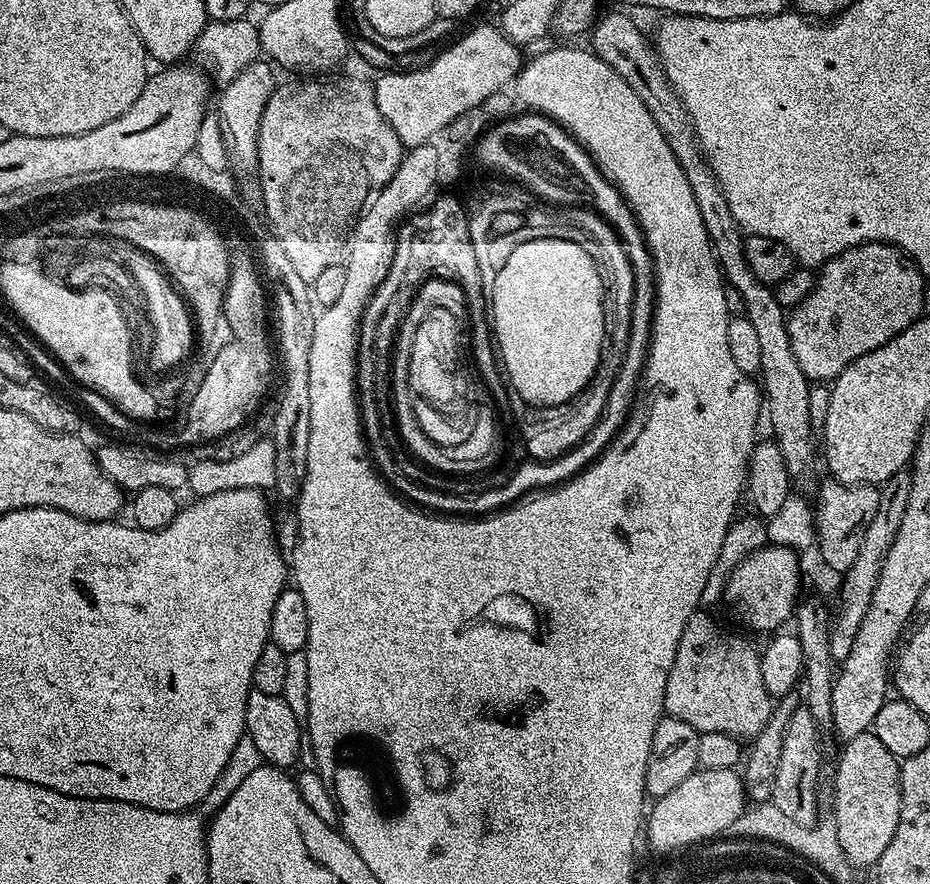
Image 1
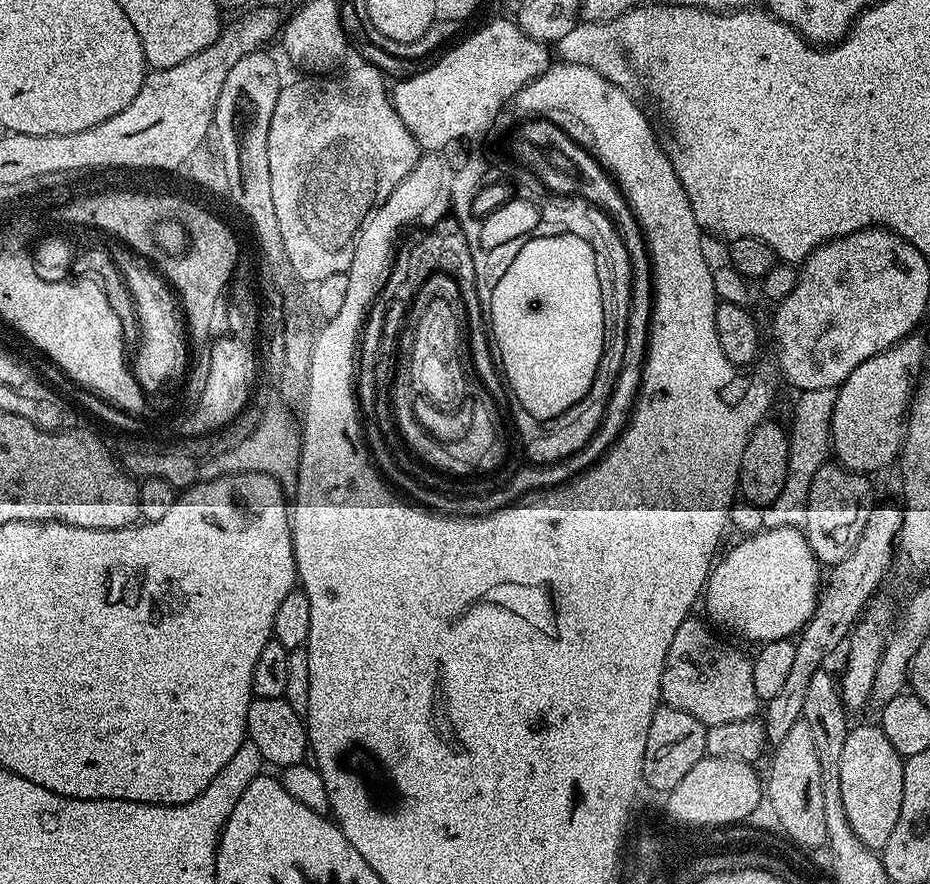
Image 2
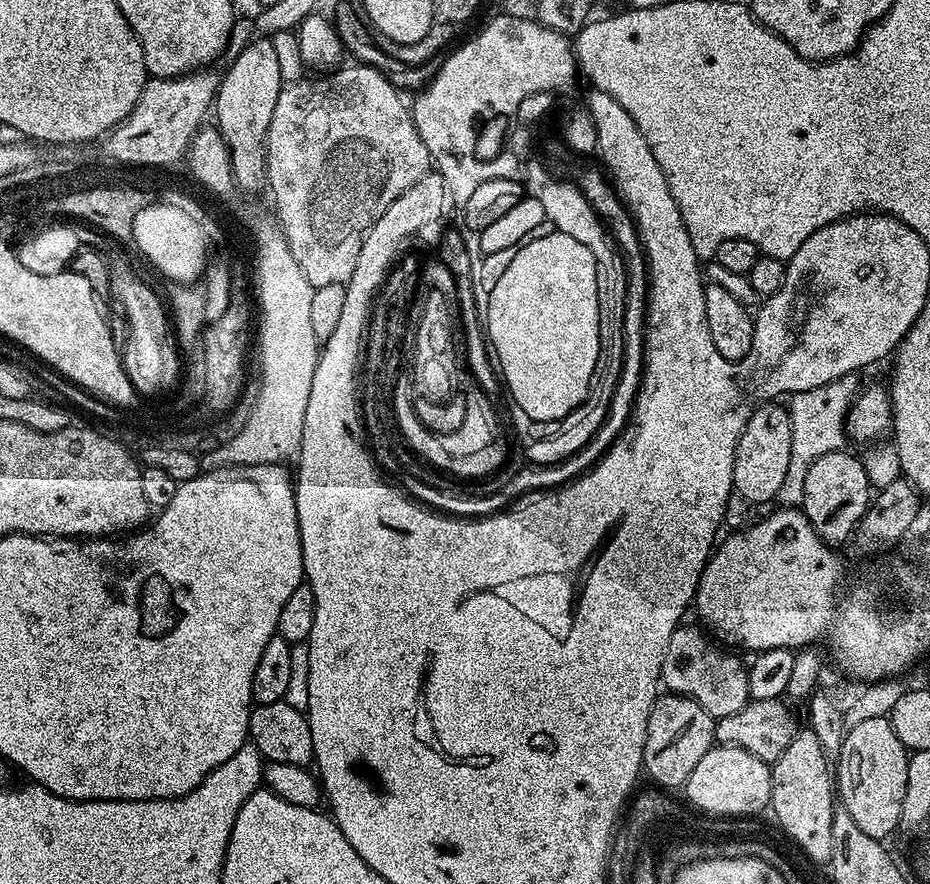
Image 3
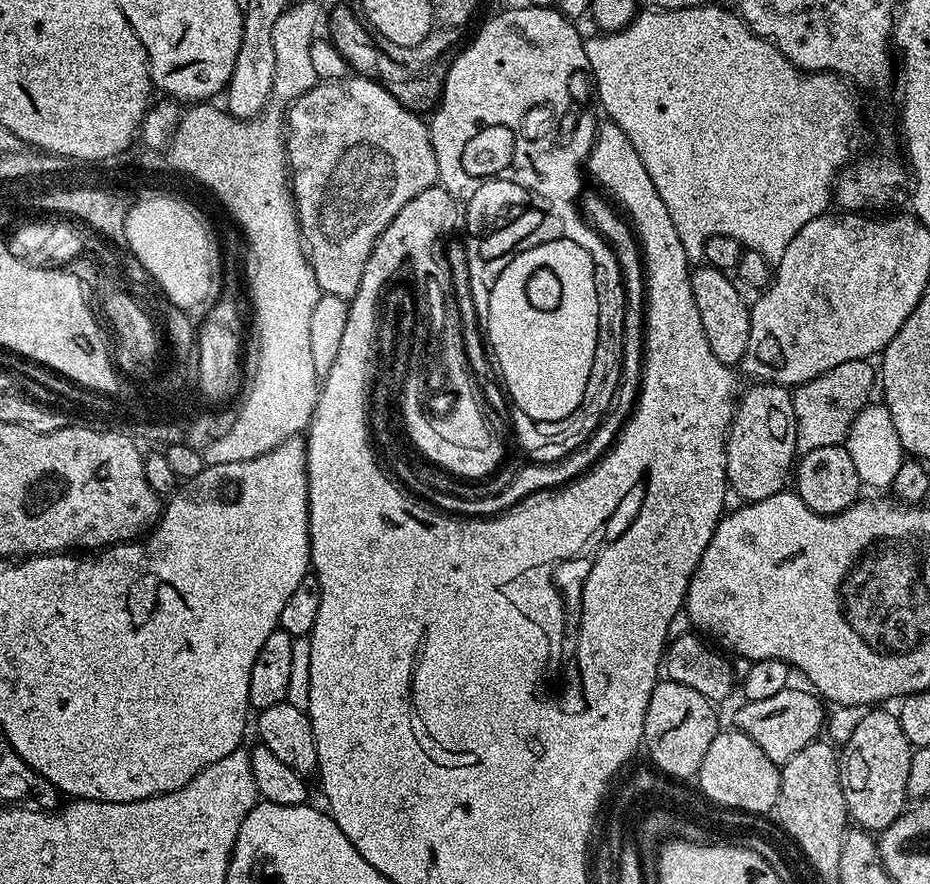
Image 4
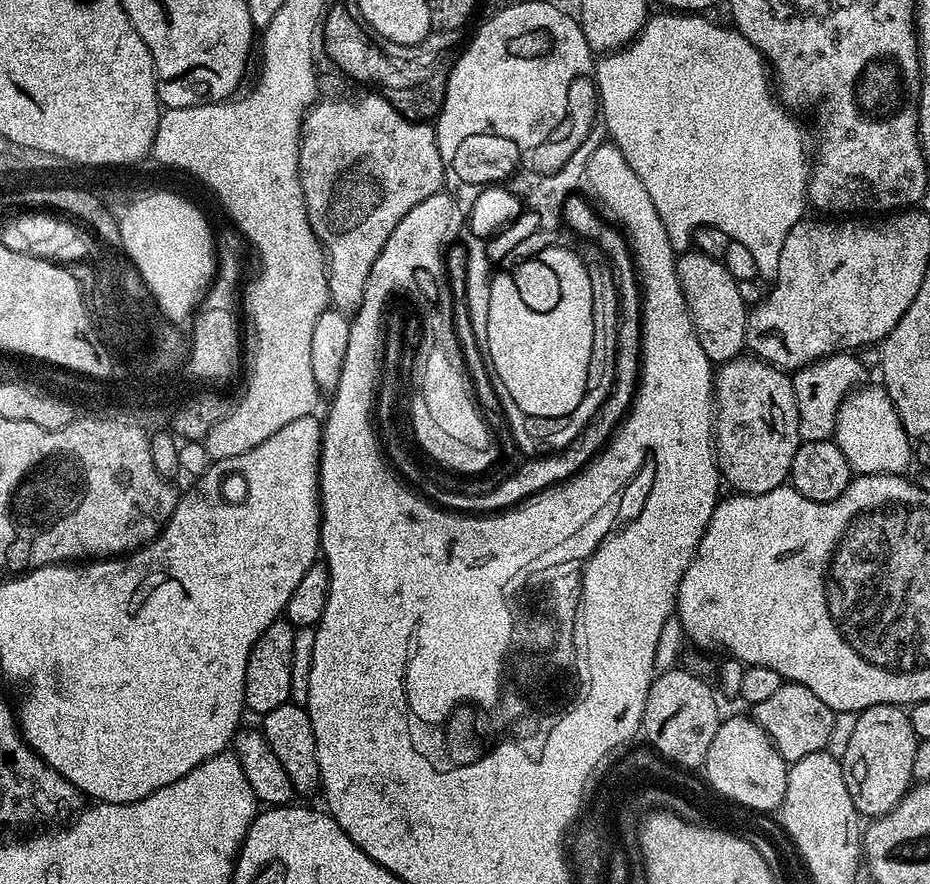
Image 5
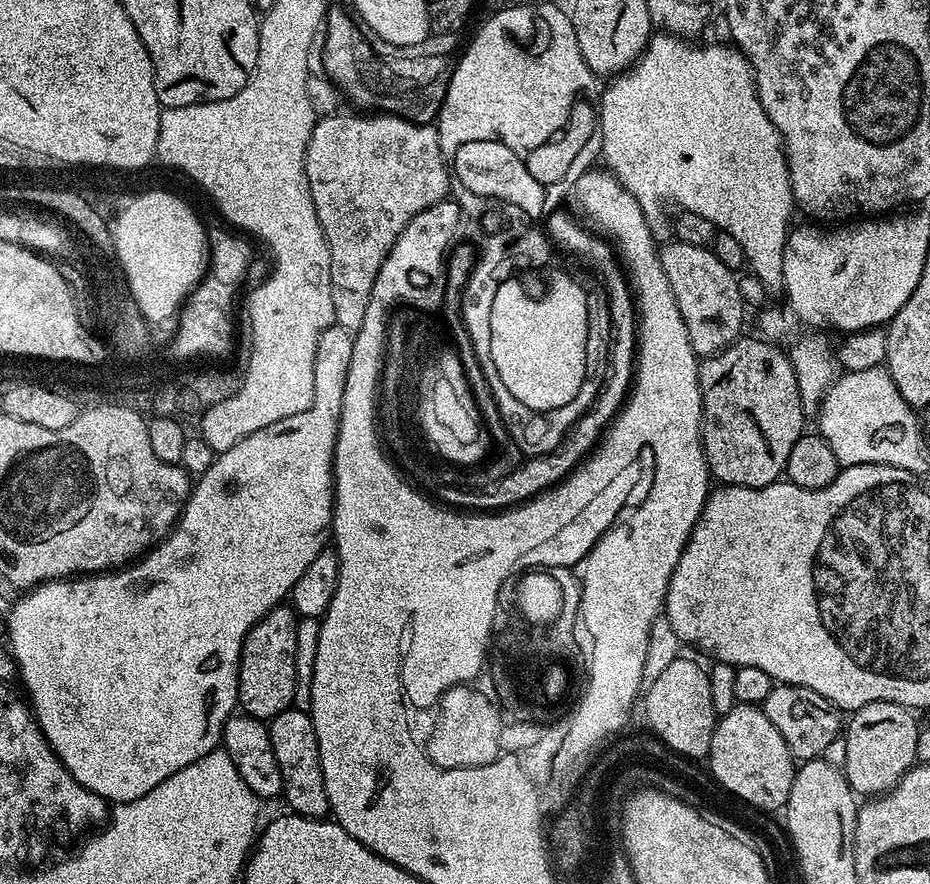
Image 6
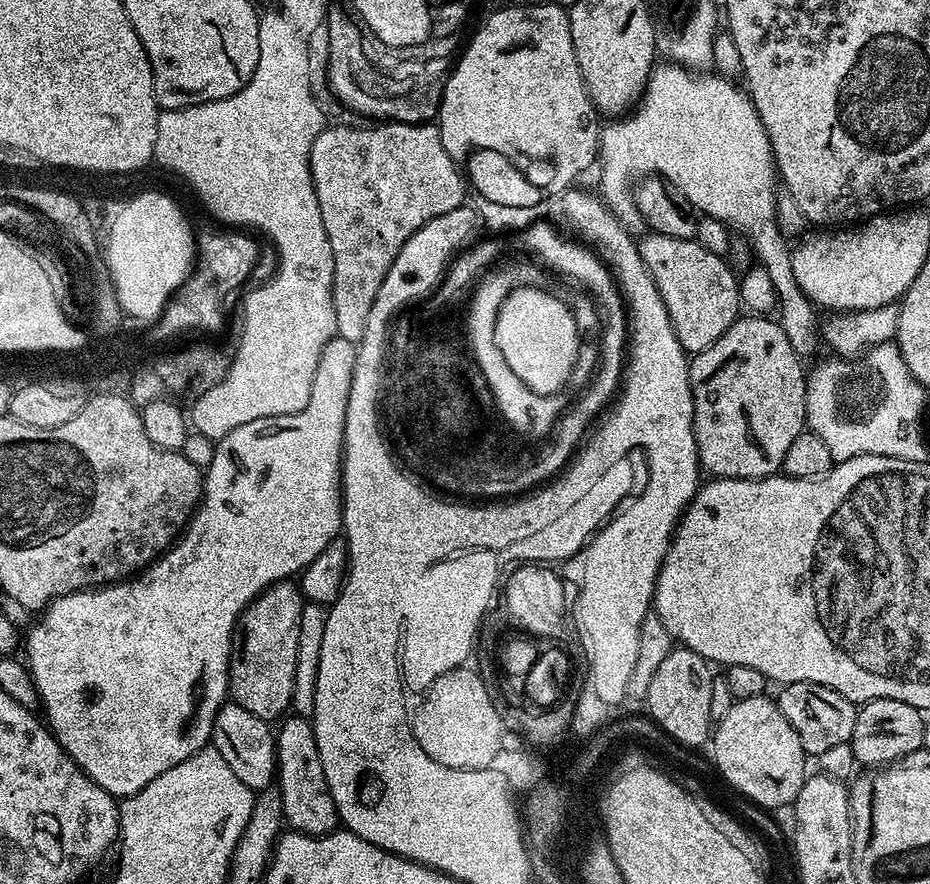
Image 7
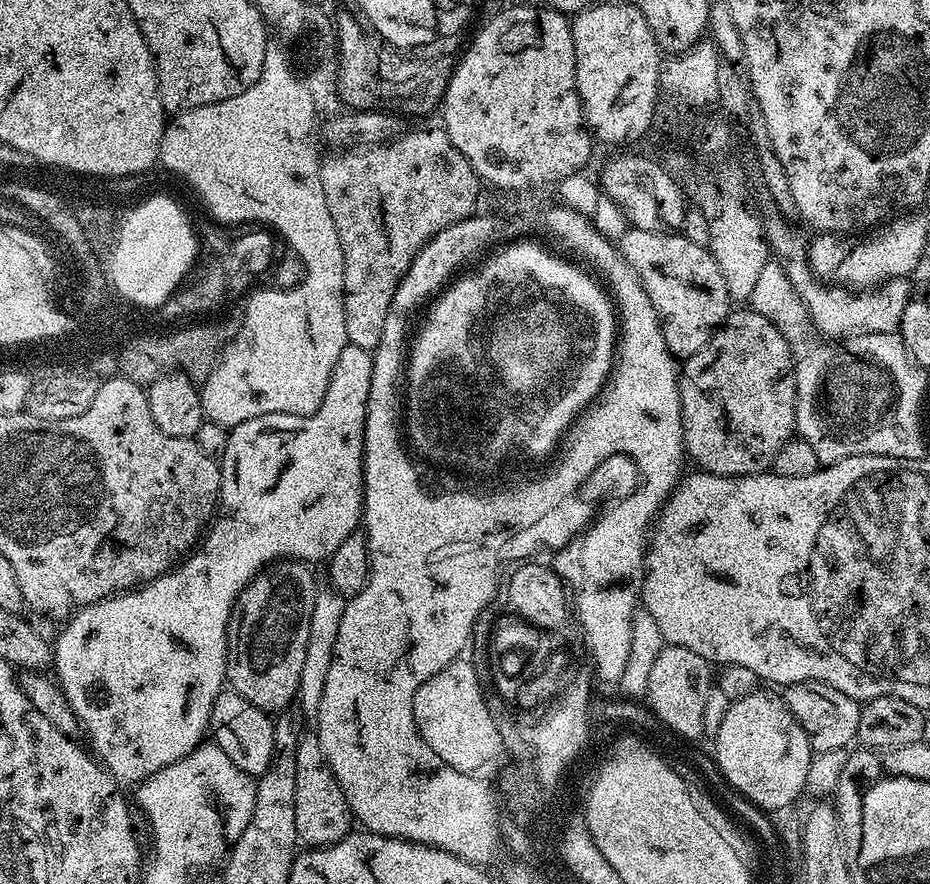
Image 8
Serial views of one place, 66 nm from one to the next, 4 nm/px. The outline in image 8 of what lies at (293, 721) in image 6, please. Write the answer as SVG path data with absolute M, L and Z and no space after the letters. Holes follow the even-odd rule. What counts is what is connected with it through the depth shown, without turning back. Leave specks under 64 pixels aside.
M301 735L294 753L294 822L296 834L308 846L336 844L349 835L354 824L352 809L338 786L336 776L328 767L328 760L320 745L319 735Z

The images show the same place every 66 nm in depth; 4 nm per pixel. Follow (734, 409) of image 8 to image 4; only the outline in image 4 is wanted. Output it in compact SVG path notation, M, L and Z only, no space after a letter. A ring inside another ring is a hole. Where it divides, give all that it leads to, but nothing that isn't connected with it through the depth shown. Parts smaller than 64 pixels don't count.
M771 382L753 383L753 388L739 397L732 427L728 430L726 470L728 488L736 491L741 501L770 498L785 491L794 472L796 450L796 419L792 393L785 385Z

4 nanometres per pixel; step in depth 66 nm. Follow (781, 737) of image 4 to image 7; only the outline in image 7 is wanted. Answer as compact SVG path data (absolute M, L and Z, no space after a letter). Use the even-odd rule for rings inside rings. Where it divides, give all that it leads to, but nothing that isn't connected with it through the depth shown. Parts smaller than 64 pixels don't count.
M796 682L783 685L776 694L780 713L794 728L805 755L818 758L822 752L842 743L849 743L854 732L857 705L829 687L817 683Z

